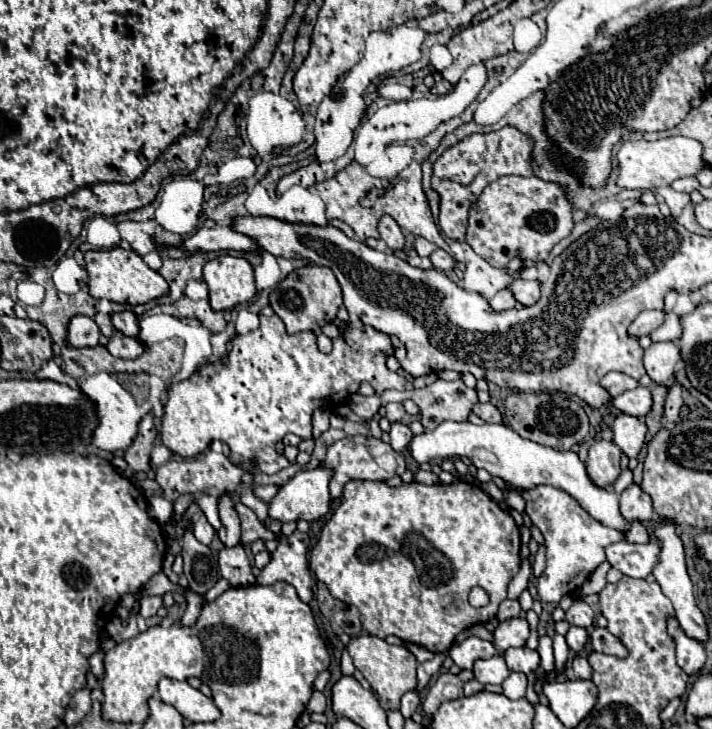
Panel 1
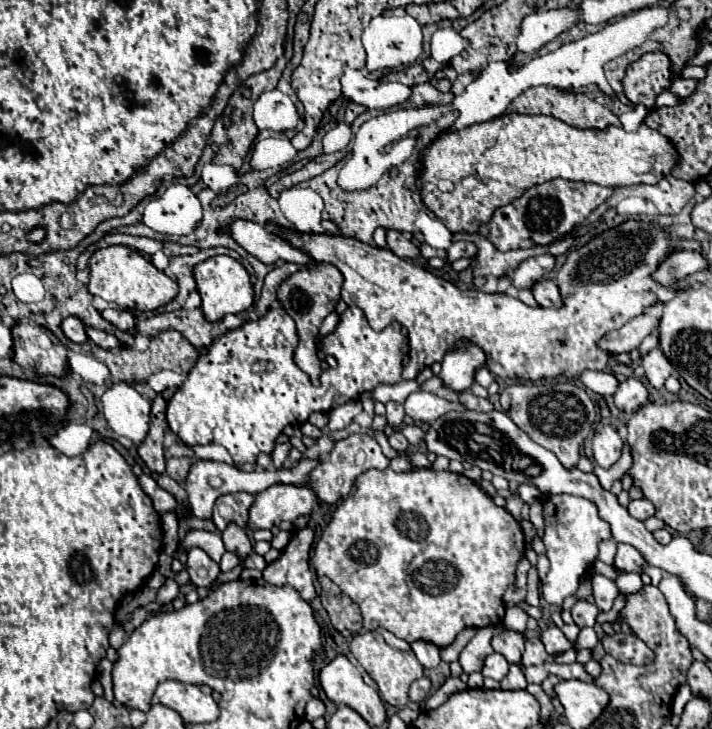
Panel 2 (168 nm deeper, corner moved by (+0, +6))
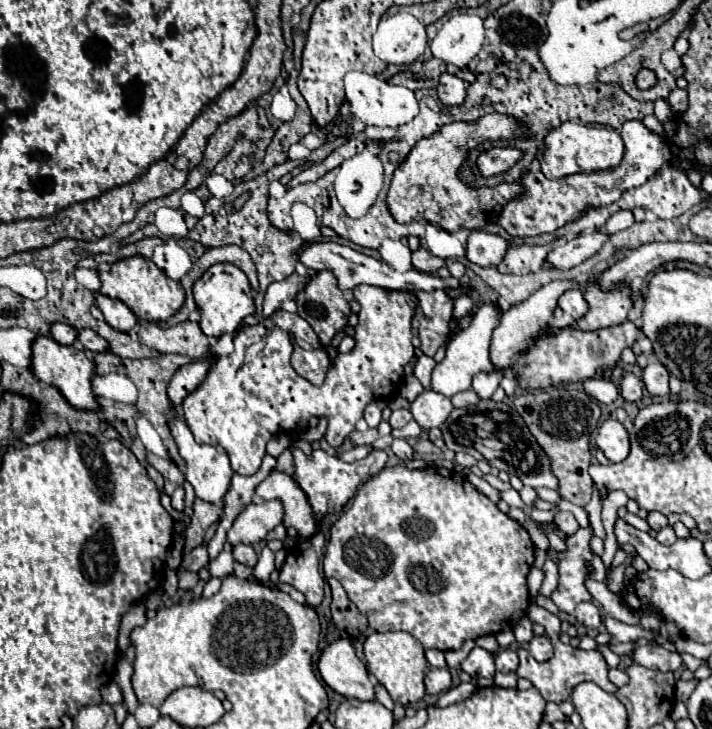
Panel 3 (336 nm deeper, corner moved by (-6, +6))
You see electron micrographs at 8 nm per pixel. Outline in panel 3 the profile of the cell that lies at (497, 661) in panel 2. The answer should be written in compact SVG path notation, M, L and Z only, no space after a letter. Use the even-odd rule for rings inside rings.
M502 648L494 656L496 660L496 670L498 672L514 672L518 668L518 654L516 648Z

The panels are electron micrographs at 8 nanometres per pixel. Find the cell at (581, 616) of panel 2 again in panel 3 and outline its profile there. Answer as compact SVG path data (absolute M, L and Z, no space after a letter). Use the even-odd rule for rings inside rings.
M580 602L574 610L574 618L586 626L588 630L594 630L594 628L600 628L602 620L600 620L600 610L592 604L592 602Z

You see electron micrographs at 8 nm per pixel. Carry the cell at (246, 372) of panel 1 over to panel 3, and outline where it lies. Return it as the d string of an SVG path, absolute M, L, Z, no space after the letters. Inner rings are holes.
M357 286L352 290L352 294L362 306L360 322L354 334L356 346L350 354L338 354L336 364L330 364L326 372L326 380L320 388L310 384L306 378L298 376L294 368L290 366L290 354L294 346L300 346L304 350L320 348L320 340L316 332L310 328L310 324L304 318L300 318L298 314L288 314L284 310L278 310L256 326L242 326L234 336L234 346L236 346L234 352L218 358L214 368L206 376L206 384L202 382L182 404L184 418L190 424L194 440L200 444L222 446L230 458L234 472L242 476L250 476L260 468L262 458L266 456L264 452L266 442L280 430L300 434L308 428L308 420L312 416L326 416L328 418L326 440L334 442L338 438L332 438L332 436L340 436L340 446L342 446L344 440L350 436L350 432L356 430L356 422L362 418L368 402L394 398L404 378L404 366L414 356L410 324L412 324L418 298L412 292L390 292L390 290L374 286Z

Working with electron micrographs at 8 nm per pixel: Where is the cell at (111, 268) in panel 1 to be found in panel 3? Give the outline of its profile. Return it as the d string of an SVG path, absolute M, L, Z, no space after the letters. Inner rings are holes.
M132 256L128 260L120 260L112 264L108 270L100 272L102 288L100 292L124 302L136 316L138 320L144 322L166 322L170 316L174 316L182 304L184 304L184 288L176 280L168 280L152 260L142 258L142 256Z

